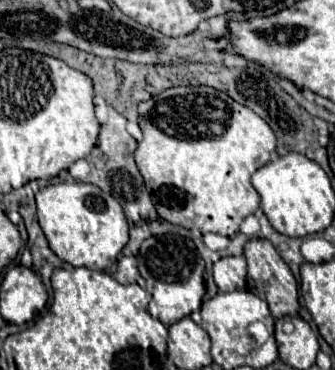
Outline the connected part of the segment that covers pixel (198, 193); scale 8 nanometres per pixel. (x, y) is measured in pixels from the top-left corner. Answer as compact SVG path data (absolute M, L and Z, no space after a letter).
M202 85L166 89L140 103L138 113L144 139L138 143L134 157L158 215L184 229L198 229L200 233L212 231L224 237L236 235L240 231L240 223L260 207L260 195L252 187L250 177L272 159L276 149L276 135L268 123L226 93Z

